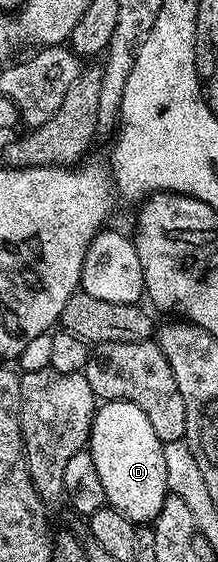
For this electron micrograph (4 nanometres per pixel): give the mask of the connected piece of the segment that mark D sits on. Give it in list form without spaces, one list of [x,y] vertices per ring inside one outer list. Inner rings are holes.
[[[103,402],[95,412],[89,449],[93,456],[93,464],[97,464],[97,473],[101,475],[101,485],[105,488],[107,505],[112,510],[124,514],[133,523],[154,523],[161,512],[162,505],[166,502],[169,491],[163,443],[157,436],[157,432],[153,432],[153,424],[149,424],[149,416],[145,416],[145,412],[141,412],[141,408],[137,408],[137,404]]]

